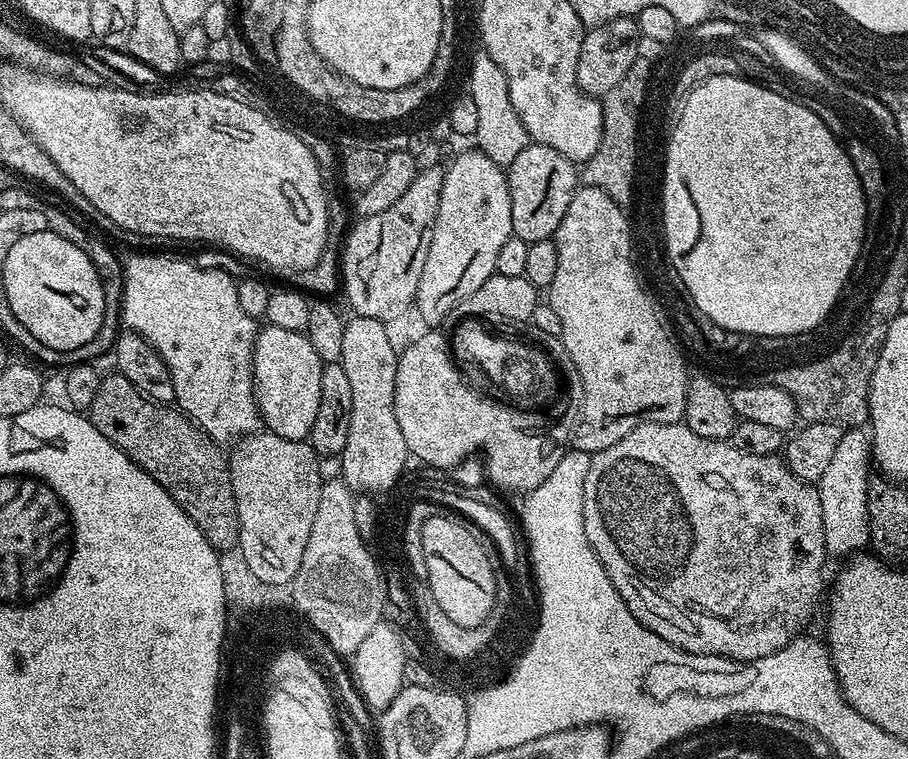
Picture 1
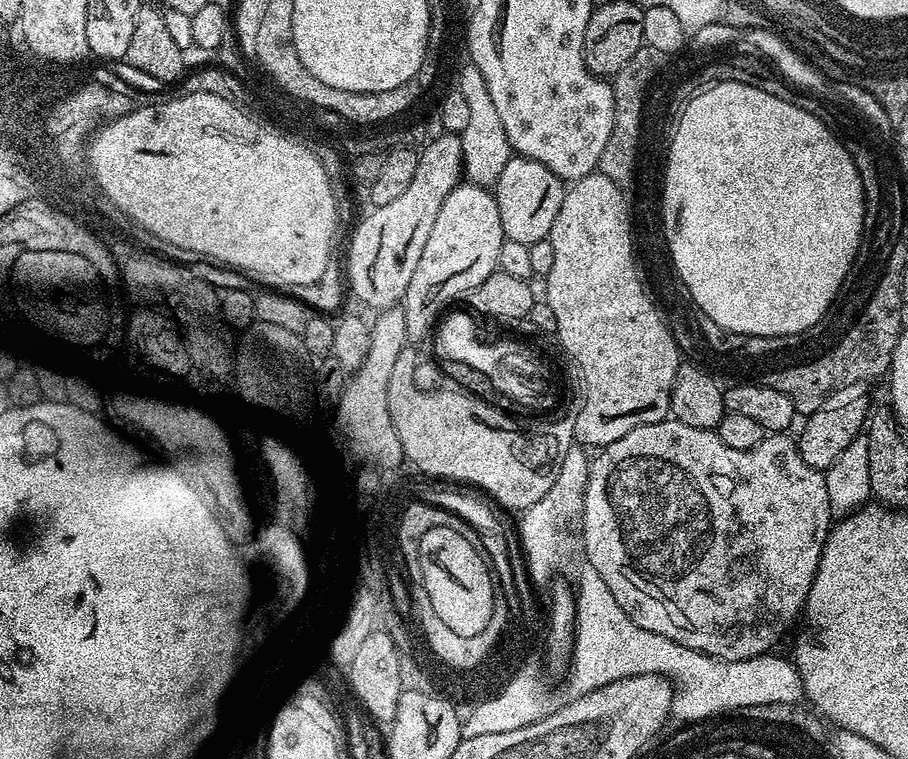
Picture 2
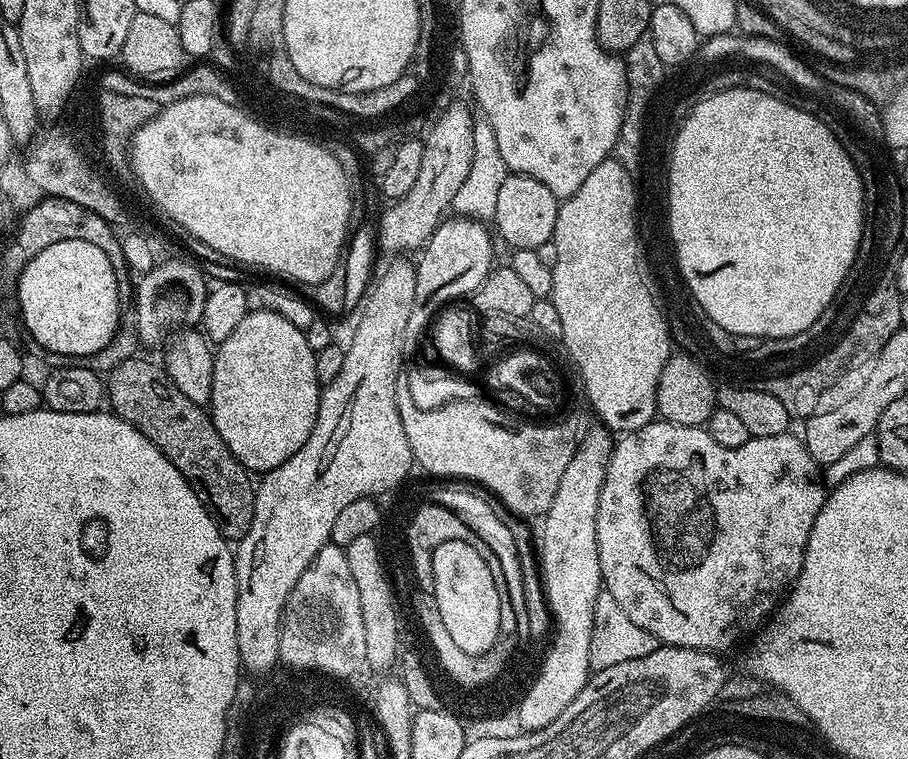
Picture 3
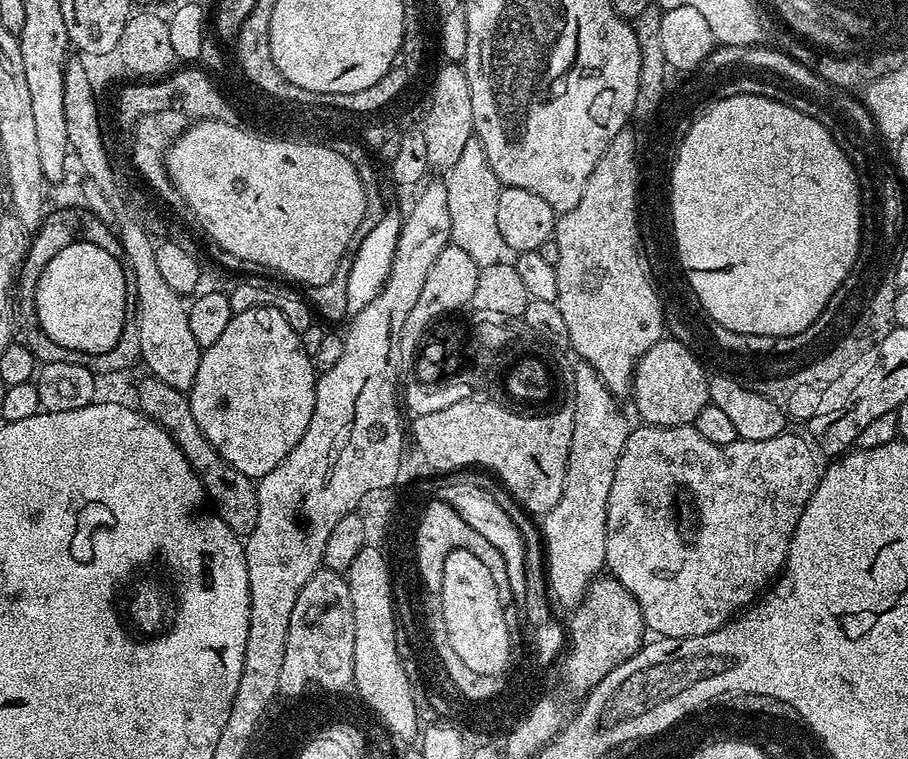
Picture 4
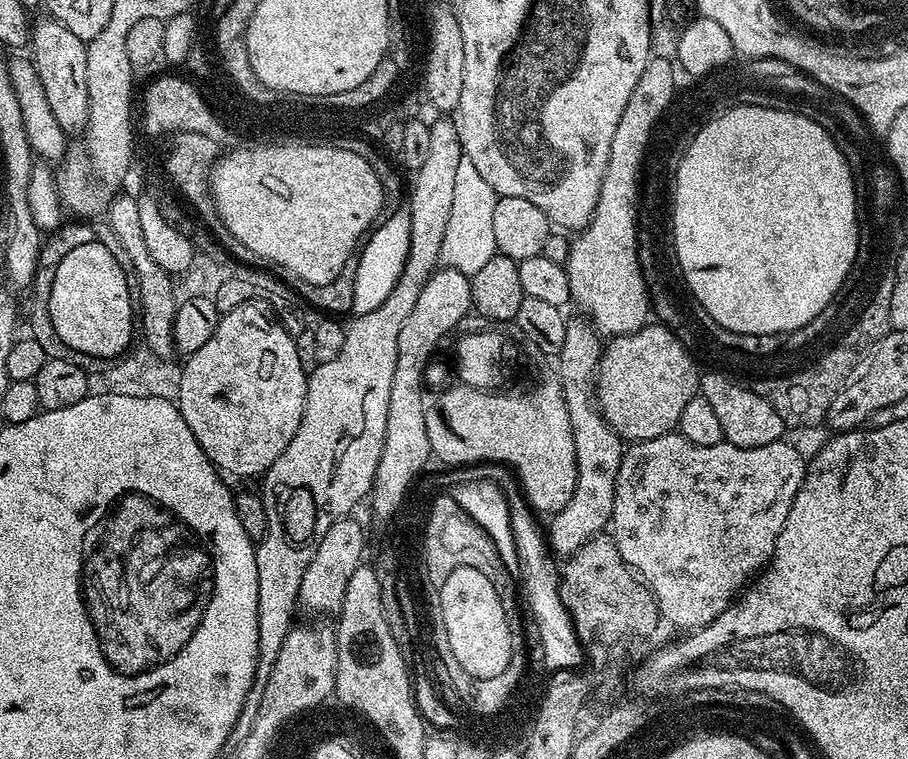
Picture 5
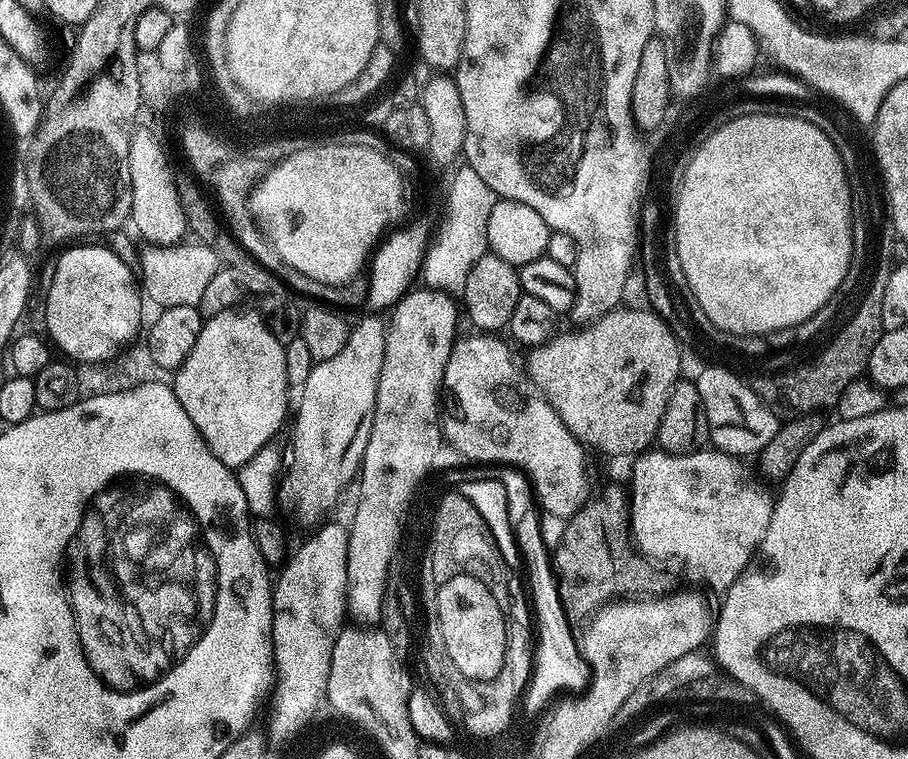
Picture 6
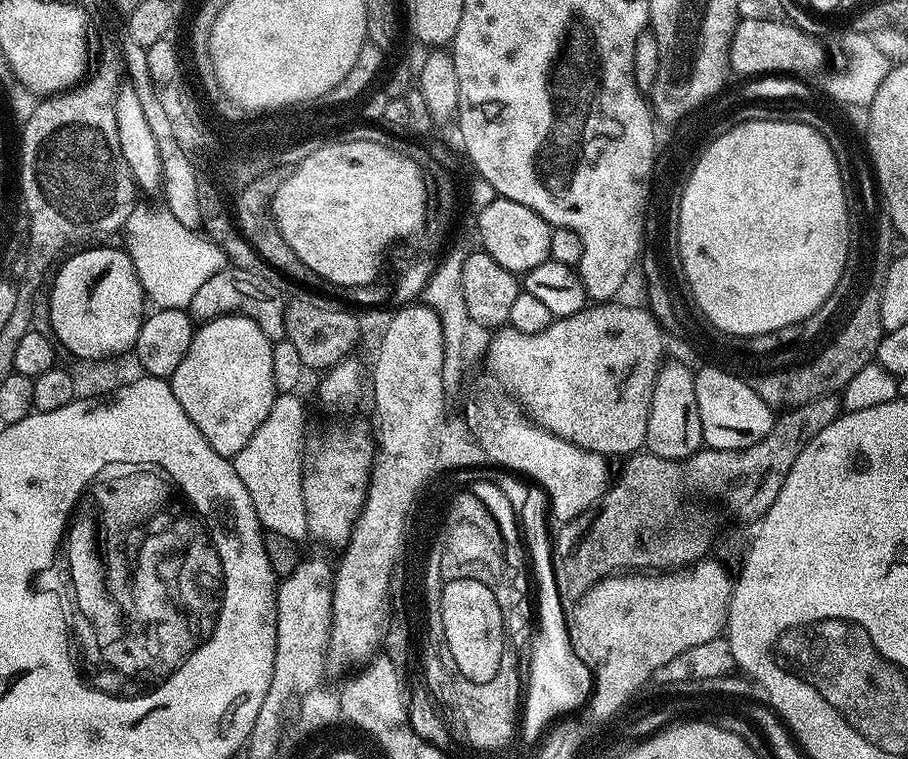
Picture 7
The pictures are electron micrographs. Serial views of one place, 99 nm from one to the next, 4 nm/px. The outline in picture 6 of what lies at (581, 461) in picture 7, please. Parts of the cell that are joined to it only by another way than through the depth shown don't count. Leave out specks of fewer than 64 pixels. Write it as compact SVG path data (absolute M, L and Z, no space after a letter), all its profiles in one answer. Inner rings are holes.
M496 334L472 335L476 336L468 336L465 340L464 337L457 339L444 367L440 431L448 429L453 443L468 455L478 457L481 465L513 464L514 467L521 468L532 479L532 488L540 499L539 507L552 516L571 518L590 500L588 468L584 465L585 445L574 434L570 434L562 418L552 409L548 397L536 384L523 371L512 372L516 364L512 361L507 339L499 340L501 337Z

